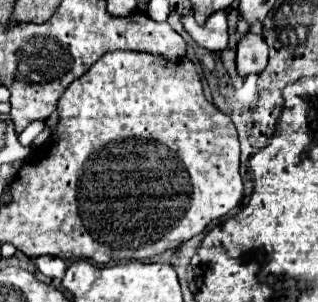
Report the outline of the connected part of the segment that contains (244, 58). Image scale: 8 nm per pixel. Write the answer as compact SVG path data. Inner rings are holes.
M247 34L239 38L237 46L237 74L247 78L251 74L261 74L267 66L267 44L261 36Z

